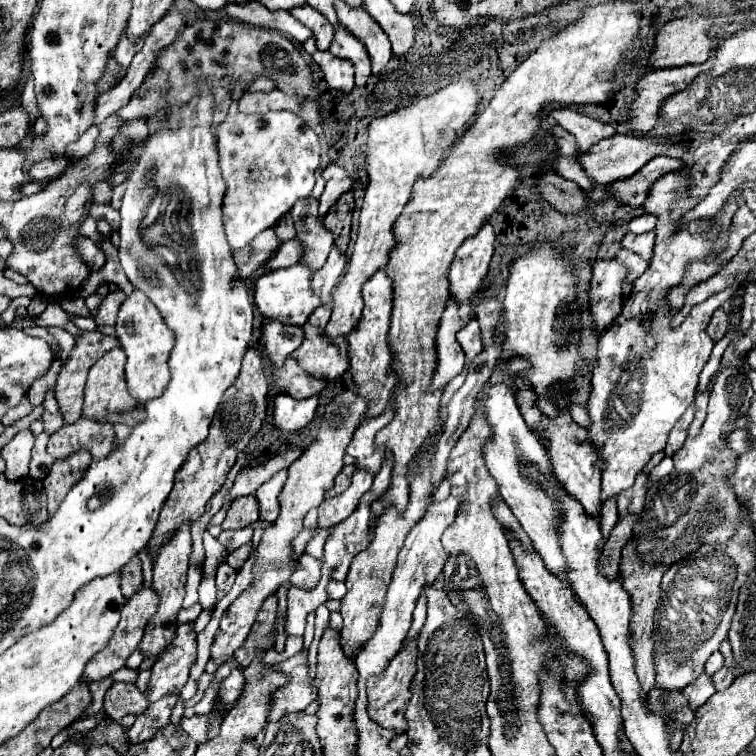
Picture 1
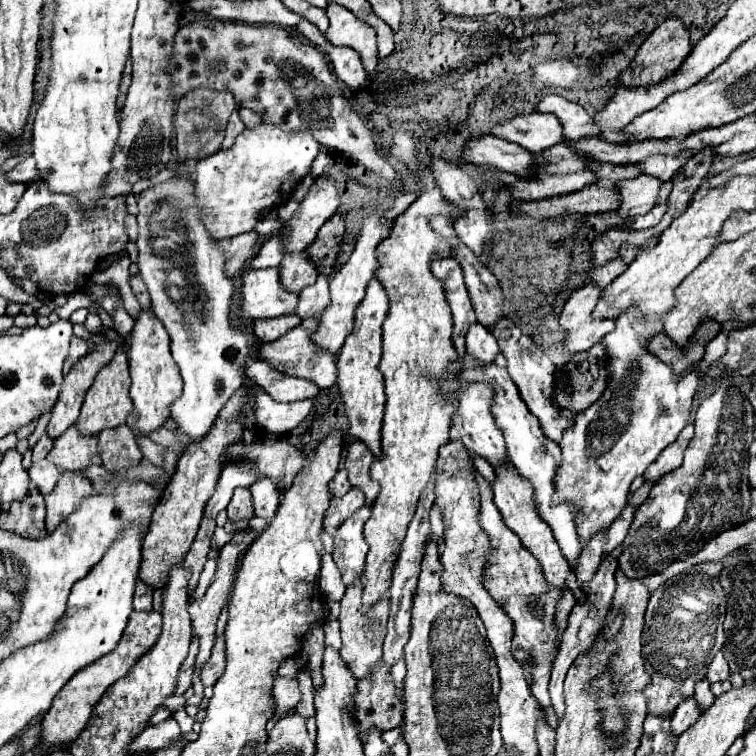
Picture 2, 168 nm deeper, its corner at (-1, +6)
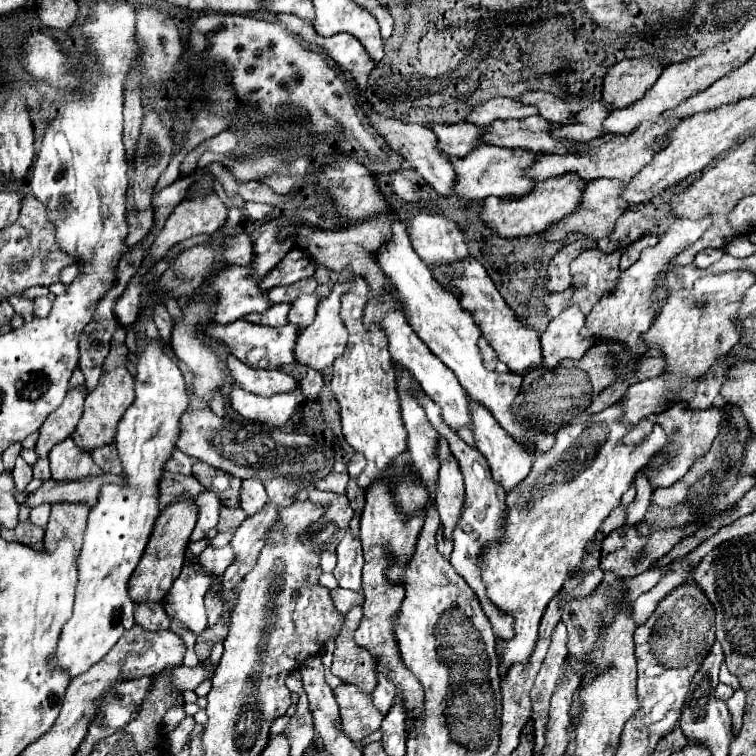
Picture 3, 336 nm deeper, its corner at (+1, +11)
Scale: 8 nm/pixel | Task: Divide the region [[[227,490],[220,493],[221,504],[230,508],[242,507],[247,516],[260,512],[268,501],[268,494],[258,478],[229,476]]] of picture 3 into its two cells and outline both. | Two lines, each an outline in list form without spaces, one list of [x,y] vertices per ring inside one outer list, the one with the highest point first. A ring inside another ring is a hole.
[[[229,476],[229,482],[230,487],[220,493],[221,504],[230,508],[235,508],[240,504],[242,477]]]
[[[242,477],[240,504],[247,516],[260,512],[268,501],[268,494],[262,481],[258,478]]]

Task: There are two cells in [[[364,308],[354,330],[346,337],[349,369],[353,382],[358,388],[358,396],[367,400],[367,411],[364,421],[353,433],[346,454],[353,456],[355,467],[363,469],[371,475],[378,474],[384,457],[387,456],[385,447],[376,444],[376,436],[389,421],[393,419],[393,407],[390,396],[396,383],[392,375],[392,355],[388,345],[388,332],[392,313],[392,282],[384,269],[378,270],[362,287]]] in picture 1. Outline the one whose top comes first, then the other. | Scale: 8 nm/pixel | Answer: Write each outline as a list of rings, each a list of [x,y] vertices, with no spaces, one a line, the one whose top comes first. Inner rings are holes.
[[[384,269],[378,270],[362,287],[364,308],[354,330],[346,337],[349,369],[353,382],[358,388],[358,396],[367,400],[364,421],[380,416],[391,402],[390,396],[396,383],[392,375],[392,355],[388,345],[388,332],[392,313],[392,282]]]
[[[390,402],[380,416],[362,421],[353,433],[346,454],[353,456],[356,468],[363,469],[371,475],[378,474],[387,453],[385,447],[376,444],[376,436],[391,419],[393,419],[393,407]]]

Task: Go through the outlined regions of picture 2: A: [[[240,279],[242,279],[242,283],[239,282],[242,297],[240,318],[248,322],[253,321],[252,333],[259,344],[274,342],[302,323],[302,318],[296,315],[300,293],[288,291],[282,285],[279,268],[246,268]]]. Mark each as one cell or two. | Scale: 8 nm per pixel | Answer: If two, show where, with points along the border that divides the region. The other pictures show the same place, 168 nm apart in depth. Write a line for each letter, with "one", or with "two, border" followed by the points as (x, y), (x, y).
A: two, border (295, 315), (285, 314), (275, 317), (258, 318), (253, 321)

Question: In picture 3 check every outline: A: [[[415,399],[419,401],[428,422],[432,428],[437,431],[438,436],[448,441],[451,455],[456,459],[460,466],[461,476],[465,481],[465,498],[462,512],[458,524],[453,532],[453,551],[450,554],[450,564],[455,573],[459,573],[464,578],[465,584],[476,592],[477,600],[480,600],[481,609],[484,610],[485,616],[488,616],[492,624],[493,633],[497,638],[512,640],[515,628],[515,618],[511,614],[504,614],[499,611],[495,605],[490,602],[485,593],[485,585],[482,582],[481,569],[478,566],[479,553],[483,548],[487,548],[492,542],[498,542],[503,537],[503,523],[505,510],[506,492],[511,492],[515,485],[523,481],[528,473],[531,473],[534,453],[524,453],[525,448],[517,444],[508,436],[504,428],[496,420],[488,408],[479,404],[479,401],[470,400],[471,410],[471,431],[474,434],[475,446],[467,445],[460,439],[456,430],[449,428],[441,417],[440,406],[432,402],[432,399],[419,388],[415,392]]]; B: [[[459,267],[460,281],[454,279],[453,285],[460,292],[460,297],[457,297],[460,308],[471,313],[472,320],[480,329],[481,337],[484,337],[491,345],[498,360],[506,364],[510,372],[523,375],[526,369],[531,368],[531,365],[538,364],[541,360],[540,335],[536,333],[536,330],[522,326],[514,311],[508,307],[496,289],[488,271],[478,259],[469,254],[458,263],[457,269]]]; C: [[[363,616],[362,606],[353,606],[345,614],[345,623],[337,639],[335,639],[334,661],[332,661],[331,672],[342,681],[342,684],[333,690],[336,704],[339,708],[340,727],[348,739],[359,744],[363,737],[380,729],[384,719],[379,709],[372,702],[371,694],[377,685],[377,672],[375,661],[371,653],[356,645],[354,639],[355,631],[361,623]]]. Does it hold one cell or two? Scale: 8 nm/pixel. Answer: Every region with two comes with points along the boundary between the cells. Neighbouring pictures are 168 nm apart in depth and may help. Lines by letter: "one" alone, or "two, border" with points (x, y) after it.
A: two, border (475, 445), (475, 448), (487, 461), (492, 478), (505, 492)
B: one
C: two, border (342, 683), (355, 684), (363, 692), (370, 694)

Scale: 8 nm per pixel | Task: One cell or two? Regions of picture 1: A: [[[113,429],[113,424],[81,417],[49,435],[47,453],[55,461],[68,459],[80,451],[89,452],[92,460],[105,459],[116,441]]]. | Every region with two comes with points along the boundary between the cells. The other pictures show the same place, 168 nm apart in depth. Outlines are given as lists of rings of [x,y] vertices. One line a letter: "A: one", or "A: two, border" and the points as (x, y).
A: one

